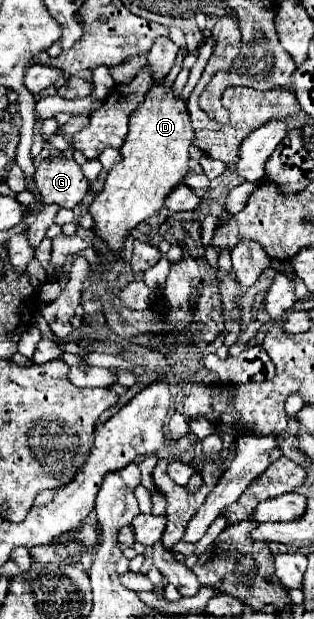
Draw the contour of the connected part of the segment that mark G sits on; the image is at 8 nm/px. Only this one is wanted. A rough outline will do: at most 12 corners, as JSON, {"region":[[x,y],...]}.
{"region":[[72,157],[34,173],[44,203],[74,209],[88,179]]}

